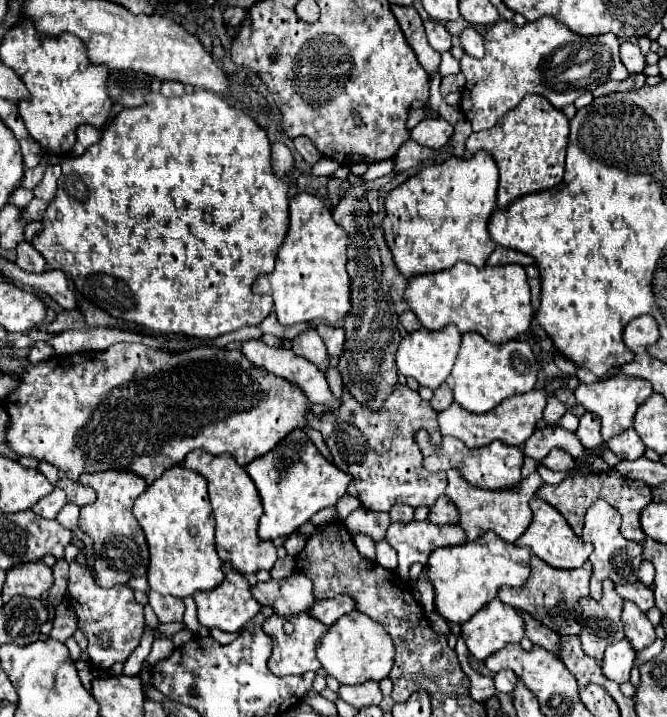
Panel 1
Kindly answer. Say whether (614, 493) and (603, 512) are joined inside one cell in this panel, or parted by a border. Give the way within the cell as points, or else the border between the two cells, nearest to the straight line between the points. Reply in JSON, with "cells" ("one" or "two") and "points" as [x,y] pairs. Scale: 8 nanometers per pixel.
{"cells":"two","points":[[580,536],[582,535],[587,509],[592,505],[592,502],[600,499],[608,501],[621,513],[621,533],[627,539],[638,541],[642,544]]}

